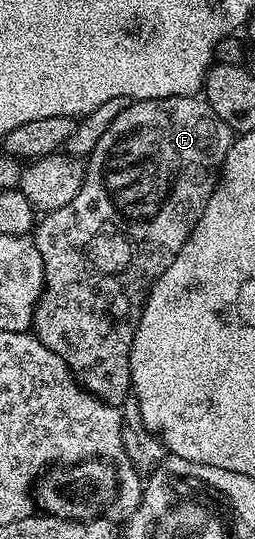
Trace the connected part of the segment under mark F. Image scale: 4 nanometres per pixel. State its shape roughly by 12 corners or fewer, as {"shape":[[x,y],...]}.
{"shape":[[129,102],[34,228],[31,330],[120,405],[234,133]]}

